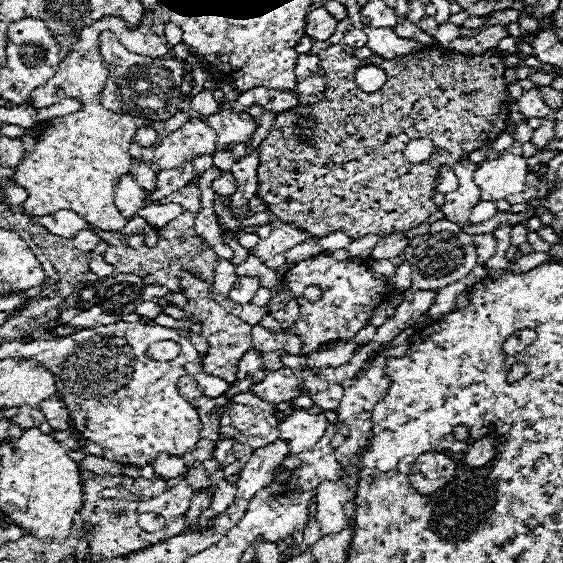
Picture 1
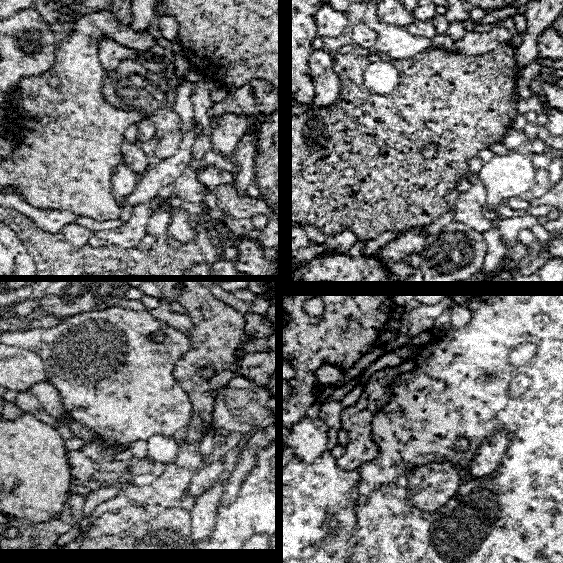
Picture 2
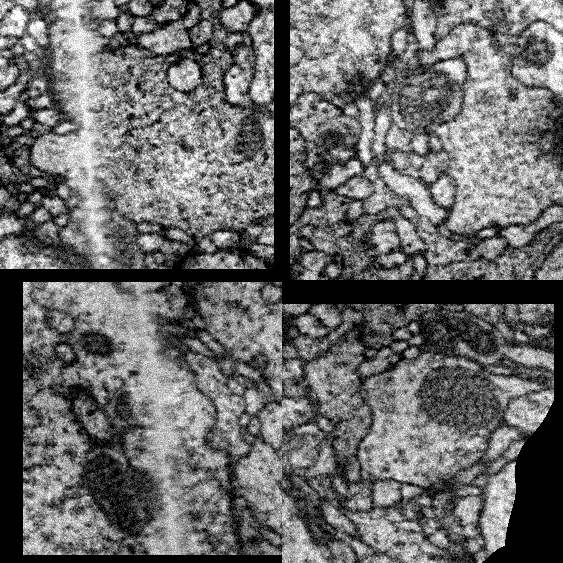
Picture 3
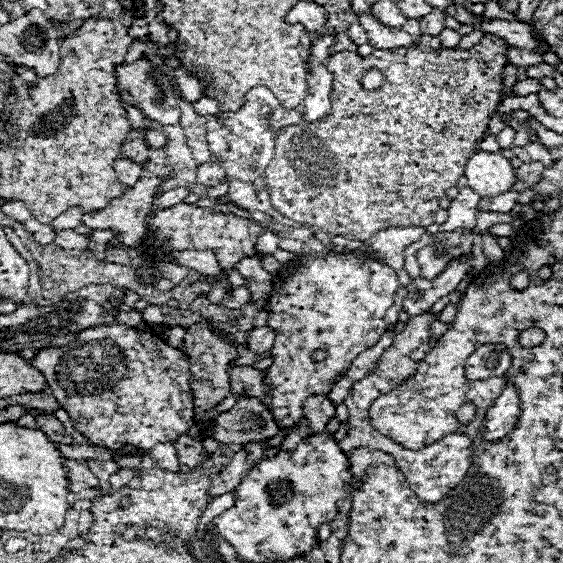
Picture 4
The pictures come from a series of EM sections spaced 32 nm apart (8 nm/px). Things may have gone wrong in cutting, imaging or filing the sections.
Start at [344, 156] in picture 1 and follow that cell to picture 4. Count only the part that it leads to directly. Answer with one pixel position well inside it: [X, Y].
[383, 159]

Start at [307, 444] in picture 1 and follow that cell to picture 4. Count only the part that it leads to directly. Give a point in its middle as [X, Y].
[319, 410]

